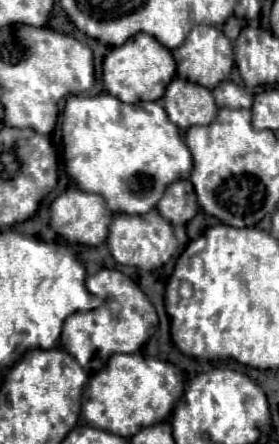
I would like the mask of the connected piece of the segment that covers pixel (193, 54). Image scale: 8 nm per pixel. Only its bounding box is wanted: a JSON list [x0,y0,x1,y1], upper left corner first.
[173,24,233,90]

